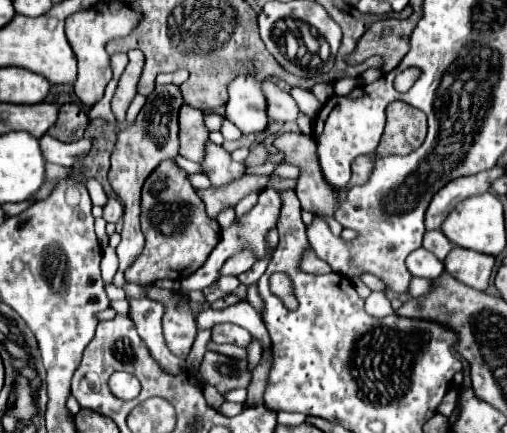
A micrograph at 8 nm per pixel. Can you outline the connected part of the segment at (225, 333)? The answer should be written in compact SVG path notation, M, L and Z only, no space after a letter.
M222 323L212 327L212 341L214 343L234 343L238 347L248 347L252 337L246 329L232 325L232 323Z

